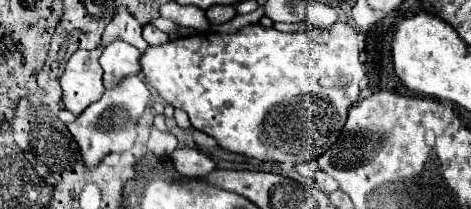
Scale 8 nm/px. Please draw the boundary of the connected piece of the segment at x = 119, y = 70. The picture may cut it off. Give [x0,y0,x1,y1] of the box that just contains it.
[100,41,140,87]

